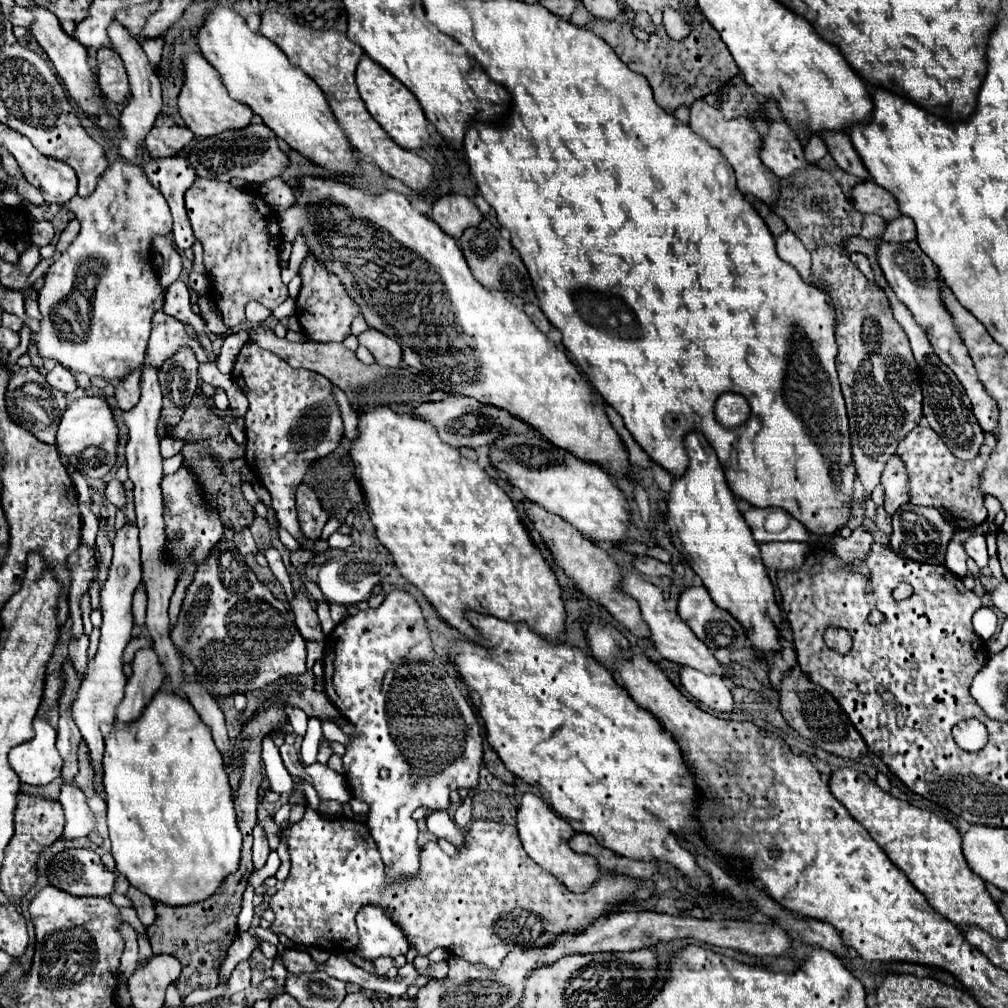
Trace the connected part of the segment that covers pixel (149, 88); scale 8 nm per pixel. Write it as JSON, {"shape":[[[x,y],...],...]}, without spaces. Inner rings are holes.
{"shape":[[[119,22],[109,24],[109,40],[113,40],[113,50],[121,56],[121,60],[127,68],[129,88],[131,88],[131,96],[129,96],[129,100],[121,112],[121,118],[119,118],[121,128],[123,128],[123,140],[119,144],[119,154],[123,156],[123,160],[139,164],[137,146],[143,144],[143,138],[147,136],[149,128],[153,128],[153,122],[161,112],[161,84],[159,84],[159,76],[157,76],[157,72],[153,72],[141,44]]]}

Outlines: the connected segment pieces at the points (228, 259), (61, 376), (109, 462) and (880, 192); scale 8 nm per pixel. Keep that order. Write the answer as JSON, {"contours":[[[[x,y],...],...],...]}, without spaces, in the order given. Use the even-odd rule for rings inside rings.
{"contours":[[[[197,178],[185,192],[185,208],[193,234],[203,244],[203,262],[211,276],[209,294],[229,328],[245,320],[247,302],[257,300],[269,310],[275,310],[289,298],[279,268],[279,248],[283,242],[279,218],[257,192],[239,190],[231,182]]],[[[55,366],[51,372],[47,372],[47,382],[53,386],[53,388],[57,388],[57,390],[61,390],[61,392],[73,392],[75,388],[77,388],[77,380],[75,380],[75,376],[67,370],[67,368],[63,368],[63,366]]],[[[85,396],[69,404],[57,430],[57,450],[69,458],[69,464],[77,466],[81,456],[81,474],[85,478],[103,478],[113,468],[113,454],[117,462],[119,428],[113,418],[113,410],[103,396]]],[[[859,182],[851,190],[851,202],[861,214],[879,214],[885,220],[901,216],[895,198],[875,182]]]]}

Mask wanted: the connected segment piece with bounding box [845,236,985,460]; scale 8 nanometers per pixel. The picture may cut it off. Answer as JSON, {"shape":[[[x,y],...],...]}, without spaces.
{"shape":[[[877,236],[877,238],[873,238],[873,240],[855,238],[855,246],[851,246],[851,240],[849,240],[849,244],[845,244],[845,250],[847,250],[847,254],[851,254],[851,252],[861,252],[861,254],[865,254],[865,256],[869,258],[871,268],[873,268],[873,274],[875,274],[875,280],[877,280],[877,284],[885,290],[887,300],[889,300],[891,310],[893,310],[893,316],[895,316],[895,320],[901,324],[901,328],[905,330],[905,334],[907,334],[907,338],[909,338],[909,342],[911,342],[913,356],[915,356],[917,364],[919,364],[919,370],[921,370],[921,374],[923,374],[923,416],[927,418],[929,426],[941,436],[941,440],[947,444],[947,448],[949,448],[957,458],[961,458],[961,460],[973,460],[973,458],[979,454],[979,448],[981,448],[981,444],[983,444],[985,434],[983,434],[983,430],[981,430],[977,418],[973,416],[971,400],[965,396],[963,386],[961,386],[961,382],[957,380],[957,376],[955,376],[955,374],[939,360],[939,356],[933,352],[929,338],[925,336],[923,328],[913,320],[913,314],[907,310],[905,304],[901,304],[901,302],[897,300],[897,296],[893,294],[893,290],[889,288],[889,284],[887,284],[887,280],[885,280],[885,276],[883,276],[883,272],[881,272],[881,268],[879,268],[879,264],[877,264],[877,242],[879,242],[879,240],[881,240],[881,236]]]}

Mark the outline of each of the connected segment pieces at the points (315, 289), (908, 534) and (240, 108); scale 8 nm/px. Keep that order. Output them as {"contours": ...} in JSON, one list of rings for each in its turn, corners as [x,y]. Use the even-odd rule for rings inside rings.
{"contours":[[[[307,256],[303,260],[299,276],[303,278],[303,286],[297,296],[295,314],[301,330],[307,338],[313,338],[313,342],[343,342],[351,334],[351,322],[357,314],[361,314],[361,308],[357,308],[357,304],[349,298],[341,280],[337,280],[337,276],[329,272],[315,256]]],[[[903,504],[893,516],[893,534],[891,534],[889,546],[899,556],[905,556],[907,560],[941,566],[941,564],[945,564],[945,552],[947,552],[947,544],[949,544],[951,536],[953,536],[953,526],[945,522],[945,518],[941,516],[941,512],[937,508]]],[[[189,54],[185,58],[185,84],[179,94],[179,112],[187,128],[199,138],[217,136],[225,130],[245,128],[253,118],[253,112],[245,104],[229,96],[225,84],[221,84],[221,78],[217,76],[217,70],[199,54]]]]}

